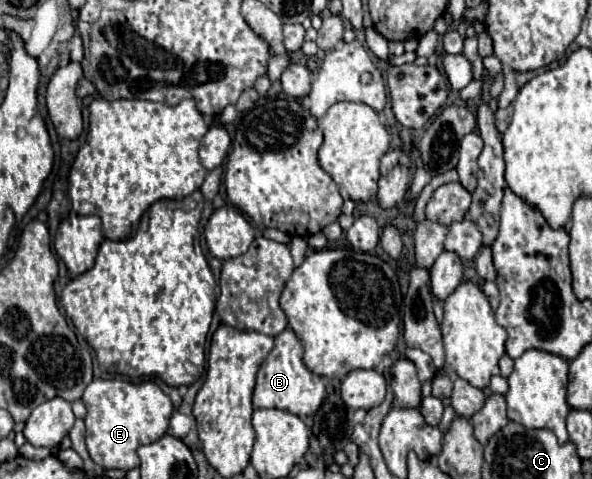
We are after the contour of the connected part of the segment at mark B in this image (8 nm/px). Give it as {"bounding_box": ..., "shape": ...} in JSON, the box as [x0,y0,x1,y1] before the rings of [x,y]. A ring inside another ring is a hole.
{"bounding_box":[253,329,325,417],"shape":[[[285,329],[275,337],[275,347],[267,355],[265,363],[261,365],[257,373],[257,385],[253,391],[253,407],[255,409],[265,409],[265,407],[275,407],[289,411],[293,415],[305,417],[311,415],[319,409],[319,405],[325,399],[325,383],[319,375],[311,373],[305,363],[303,363],[303,345],[293,333],[293,329]]]}

